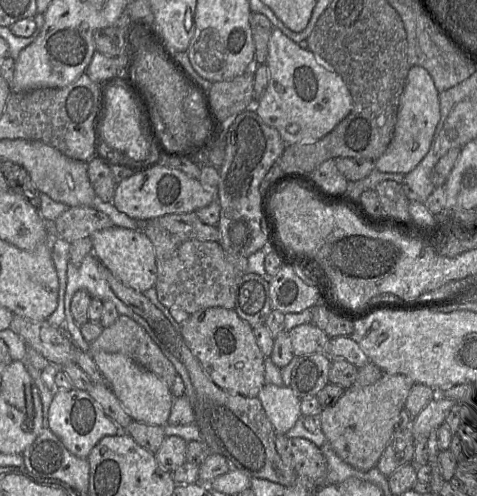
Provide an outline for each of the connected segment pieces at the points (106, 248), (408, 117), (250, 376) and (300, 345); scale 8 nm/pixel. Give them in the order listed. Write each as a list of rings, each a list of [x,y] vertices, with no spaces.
[[[113,226],[93,233],[91,240],[93,254],[123,284],[141,293],[155,287],[157,279],[155,249],[144,233]]]
[[[412,66],[400,95],[396,123],[391,142],[386,151],[375,161],[375,169],[383,173],[411,172],[425,157],[440,120],[439,92],[426,69]]]
[[[210,307],[190,314],[189,318],[181,324],[181,335],[204,372],[219,388],[230,394],[249,398],[258,397],[261,388],[265,385],[265,356],[257,345],[253,327],[241,319],[234,309]]]
[[[313,323],[295,326],[288,332],[294,355],[304,356],[315,353],[329,355],[331,338]]]

